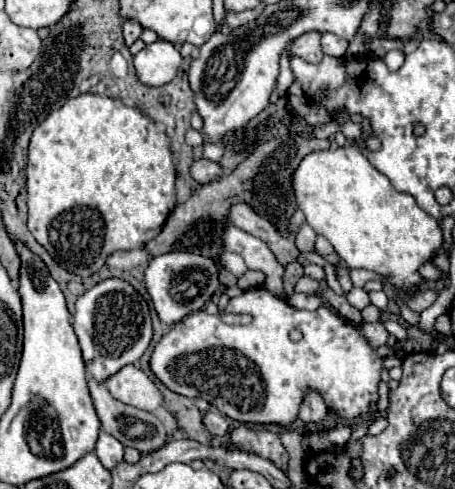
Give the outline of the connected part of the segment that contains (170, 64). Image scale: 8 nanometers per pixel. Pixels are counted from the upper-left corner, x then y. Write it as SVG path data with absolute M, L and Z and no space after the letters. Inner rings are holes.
M157 40L153 44L147 44L141 52L133 56L137 78L145 86L153 86L153 88L169 84L175 78L181 64L183 64L181 54L167 40Z

